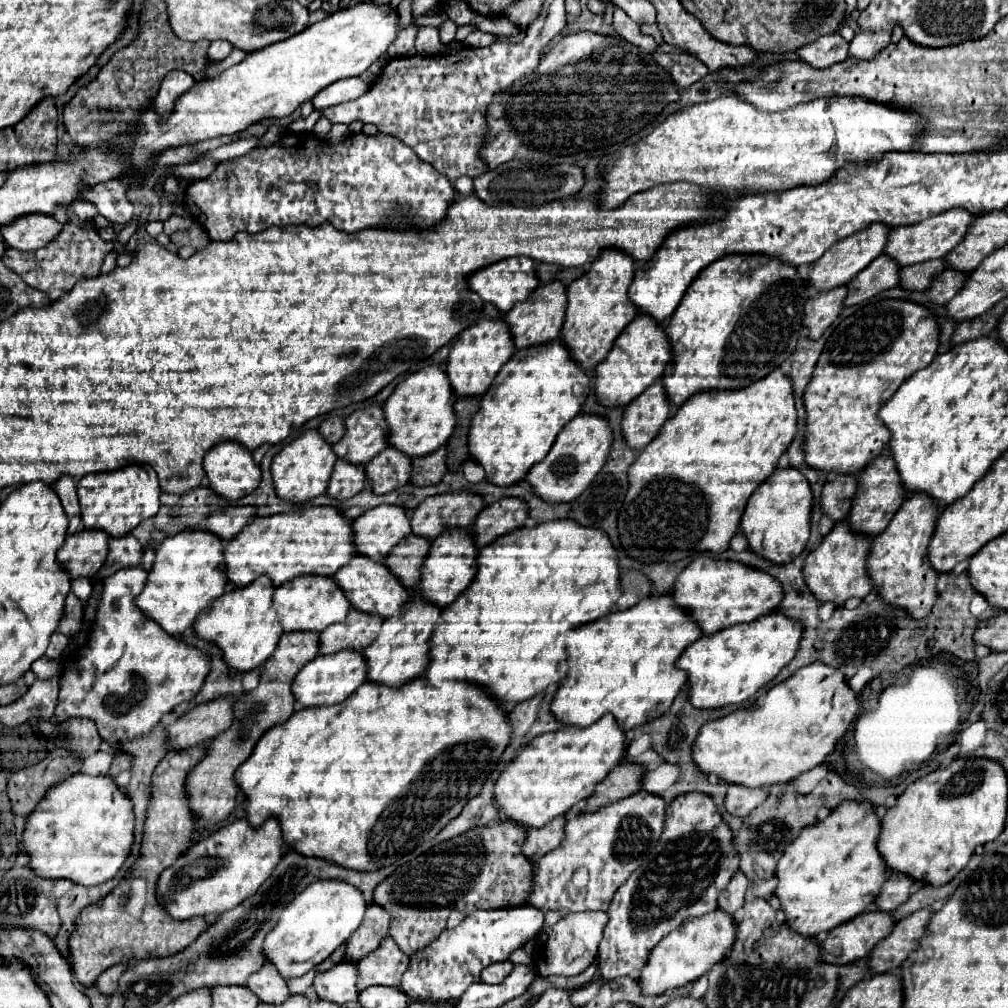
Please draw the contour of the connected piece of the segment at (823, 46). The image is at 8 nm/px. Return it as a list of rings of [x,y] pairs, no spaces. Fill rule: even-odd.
[[[841,34],[821,36],[819,40],[805,44],[797,50],[799,60],[815,66],[815,68],[829,68],[835,62],[843,62],[849,56],[849,42],[841,38]]]

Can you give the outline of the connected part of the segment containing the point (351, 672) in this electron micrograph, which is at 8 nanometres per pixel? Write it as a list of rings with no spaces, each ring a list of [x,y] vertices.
[[[341,650],[337,654],[317,656],[295,676],[295,684],[291,686],[295,702],[299,702],[303,708],[331,706],[331,704],[343,702],[365,682],[365,668],[367,668],[367,662],[363,660],[361,652],[355,652],[355,650]]]

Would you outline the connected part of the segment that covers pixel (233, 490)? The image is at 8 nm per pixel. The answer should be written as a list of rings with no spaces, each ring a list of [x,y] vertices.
[[[221,442],[215,448],[211,448],[211,452],[207,452],[207,456],[203,460],[203,470],[205,470],[205,476],[209,478],[211,490],[227,500],[239,500],[239,498],[251,494],[261,482],[261,470],[253,462],[251,452],[247,452],[243,446],[239,446],[235,442]]]

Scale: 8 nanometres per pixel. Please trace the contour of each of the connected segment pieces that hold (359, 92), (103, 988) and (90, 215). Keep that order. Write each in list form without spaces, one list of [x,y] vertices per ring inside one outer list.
[[[347,78],[347,80],[339,80],[335,84],[331,84],[331,88],[323,88],[323,92],[319,92],[311,104],[315,110],[323,110],[329,106],[335,106],[339,102],[347,102],[347,100],[355,100],[359,96],[363,96],[363,92],[367,92],[369,84],[363,82],[361,78]]]
[[[117,964],[117,966],[107,968],[107,970],[95,980],[97,990],[99,990],[103,996],[109,996],[111,992],[115,992],[117,980],[119,980],[119,976],[125,972],[125,968],[127,968],[127,964]]]
[[[77,202],[77,204],[73,204],[73,212],[77,214],[79,222],[95,222],[95,218],[99,214],[95,204],[91,204],[91,202]]]

